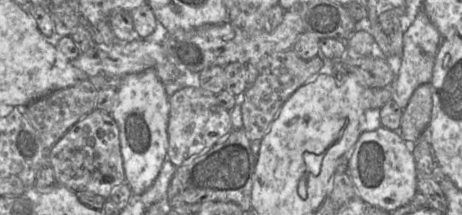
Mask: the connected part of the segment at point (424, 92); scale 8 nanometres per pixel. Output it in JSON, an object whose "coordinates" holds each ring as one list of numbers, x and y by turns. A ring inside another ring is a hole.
{"coordinates":[[424,83,413,92,408,105,403,110,398,132,407,143,416,143,427,129,431,115,431,84]]}

